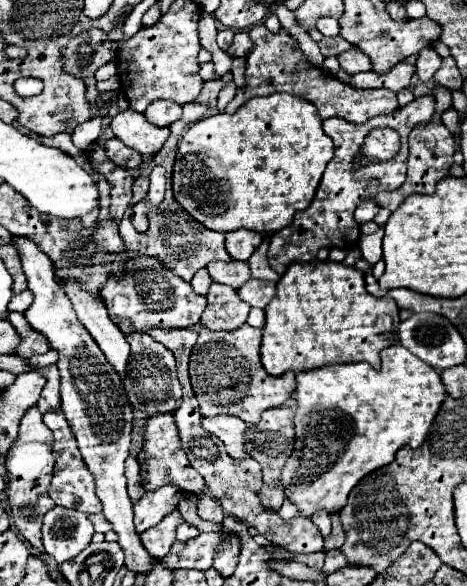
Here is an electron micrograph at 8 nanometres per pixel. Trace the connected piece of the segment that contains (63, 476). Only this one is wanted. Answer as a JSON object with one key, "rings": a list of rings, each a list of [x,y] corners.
{"rings":[[[58,409],[58,411],[46,411],[44,413],[44,423],[54,433],[52,455],[56,459],[54,477],[52,477],[48,495],[54,499],[56,505],[70,507],[70,509],[76,509],[76,511],[82,511],[82,513],[88,513],[88,515],[90,513],[100,513],[102,511],[102,503],[100,503],[100,499],[94,493],[94,477],[88,473],[88,469],[86,469],[86,465],[82,461],[82,455],[78,451],[76,439],[72,435],[72,427],[68,427],[68,419],[64,419],[64,413]]]}

